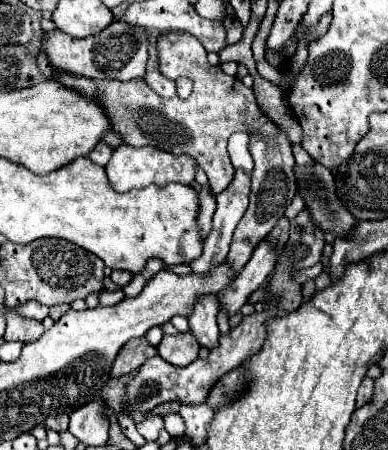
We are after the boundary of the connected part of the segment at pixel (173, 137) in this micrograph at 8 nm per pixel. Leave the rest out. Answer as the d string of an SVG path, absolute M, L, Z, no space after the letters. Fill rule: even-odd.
M169 32L169 34L159 38L158 47L167 47L161 50L159 56L159 70L163 76L167 76L169 80L177 80L179 76L185 76L193 82L193 92L191 92L191 100L169 100L163 102L161 96L157 92L153 92L143 78L131 80L131 82L119 82L119 80L89 80L89 78L81 78L81 76L69 76L69 72L53 72L53 78L71 88L77 90L79 94L85 96L97 96L101 108L105 110L105 116L111 122L113 132L117 132L125 144L129 146L155 146L159 150L167 150L171 154L189 154L197 160L197 164L203 168L203 172L209 176L209 186L213 190L213 194L223 192L229 182L233 180L233 166L227 154L227 140L233 132L253 132L255 128L259 132L265 132L267 136L273 136L273 132L277 132L273 120L269 120L265 114L257 112L255 104L255 94L251 88L243 86L243 82L239 78L231 78L227 76L219 66L211 66L207 62L207 52L205 48L189 34L177 34L177 32Z

